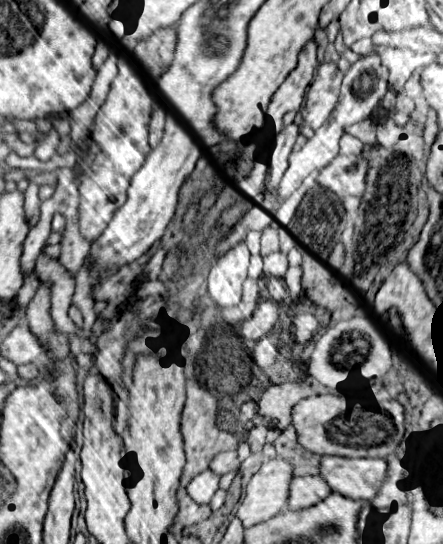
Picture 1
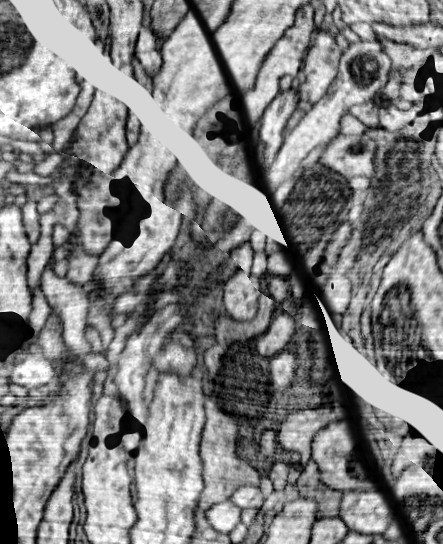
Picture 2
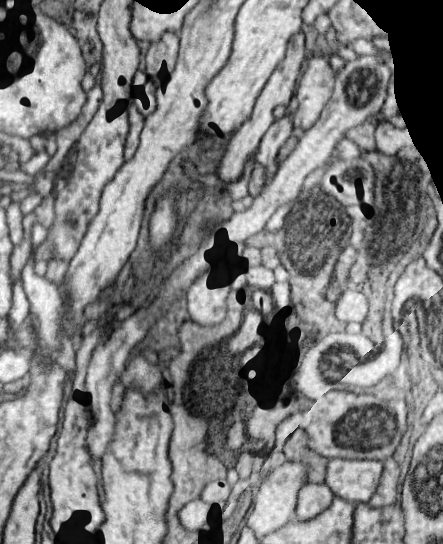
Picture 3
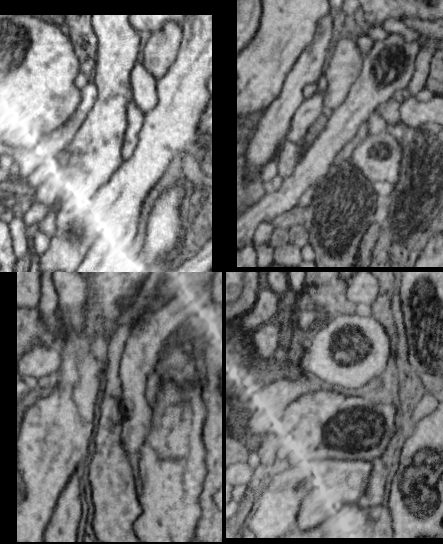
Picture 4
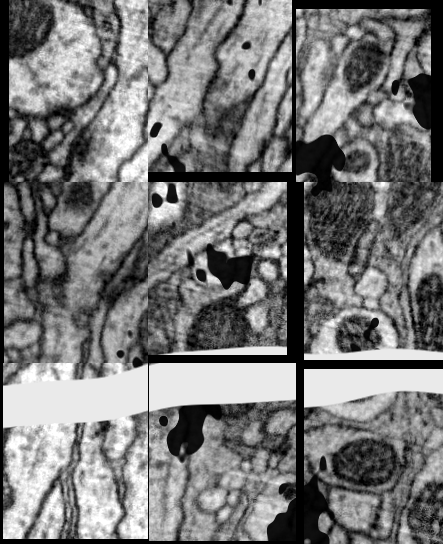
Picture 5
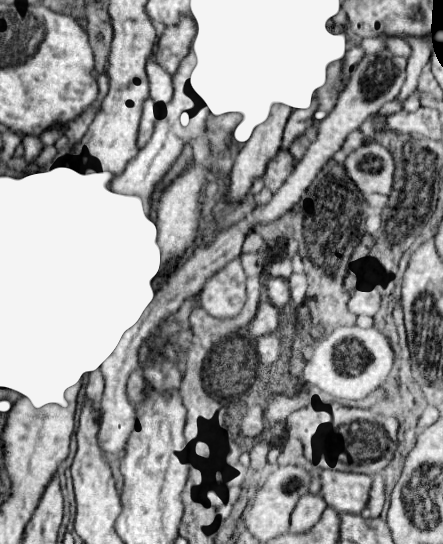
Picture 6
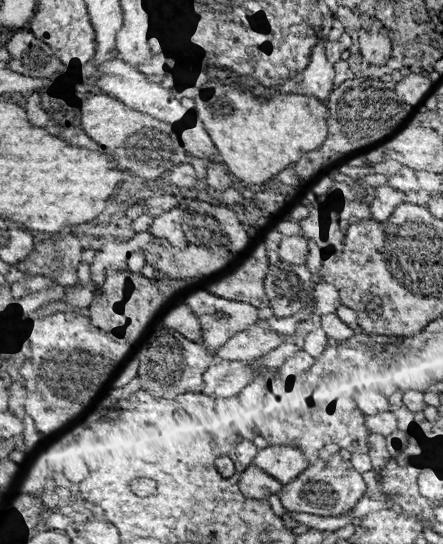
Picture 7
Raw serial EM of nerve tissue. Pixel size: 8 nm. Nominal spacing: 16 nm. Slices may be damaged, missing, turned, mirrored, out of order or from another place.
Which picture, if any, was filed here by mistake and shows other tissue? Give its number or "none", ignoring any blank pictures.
7

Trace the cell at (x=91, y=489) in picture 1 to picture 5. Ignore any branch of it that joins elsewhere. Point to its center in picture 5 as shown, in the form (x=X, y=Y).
(x=101, y=511)

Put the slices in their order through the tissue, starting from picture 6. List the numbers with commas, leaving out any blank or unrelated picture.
6, 5, 4, 3, 2, 1

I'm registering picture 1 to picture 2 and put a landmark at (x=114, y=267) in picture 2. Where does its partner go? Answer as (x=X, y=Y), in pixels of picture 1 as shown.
(x=103, y=255)

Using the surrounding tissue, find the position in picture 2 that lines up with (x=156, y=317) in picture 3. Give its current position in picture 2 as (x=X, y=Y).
(x=194, y=305)

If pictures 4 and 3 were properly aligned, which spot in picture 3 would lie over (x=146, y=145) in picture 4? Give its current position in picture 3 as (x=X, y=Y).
(x=147, y=146)

